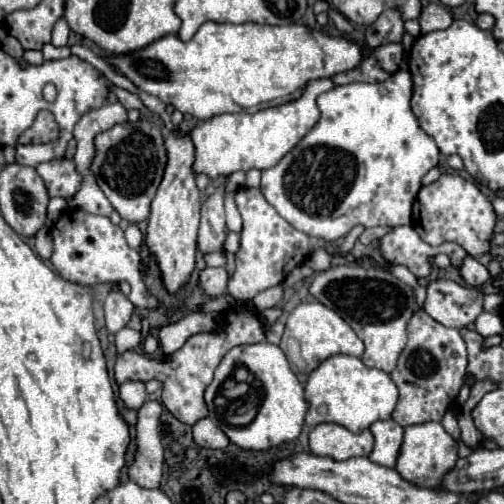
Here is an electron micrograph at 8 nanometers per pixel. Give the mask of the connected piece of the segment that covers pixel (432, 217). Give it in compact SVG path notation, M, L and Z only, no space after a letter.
M443 173L431 185L419 189L417 199L413 201L413 219L411 225L417 229L421 239L429 245L441 245L445 241L459 243L471 257L479 257L489 251L497 215L491 201L479 191L479 187L463 179L457 173Z

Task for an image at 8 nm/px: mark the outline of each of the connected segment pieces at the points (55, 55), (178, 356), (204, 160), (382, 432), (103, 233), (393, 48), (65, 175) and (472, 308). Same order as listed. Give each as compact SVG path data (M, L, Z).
M45 43L41 51L43 51L45 59L63 59L63 57L69 57L69 47L55 47L53 43Z
M237 301L233 307L225 309L221 313L221 319L217 321L217 329L211 333L197 333L187 339L187 343L177 349L171 355L159 355L151 357L147 353L137 353L137 351L125 351L117 363L115 363L115 381L121 385L125 381L149 381L157 379L163 385L163 405L183 423L193 425L201 417L207 415L205 401L203 401L203 391L213 381L213 371L219 365L221 357L233 349L235 345L241 343L259 343L265 341L265 327L253 309L251 303Z
M313 79L307 83L303 95L295 101L271 107L271 109L263 109L257 111L253 115L249 113L223 113L223 115L215 115L209 121L203 121L201 125L197 125L191 131L191 139L195 143L195 171L197 173L205 173L209 179L217 179L217 177L227 177L235 171L249 171L249 169L269 169L275 167L281 157L285 157L285 153L289 153L303 137L305 133L319 121L319 109L315 99L323 93L333 89L335 85L331 83L331 79Z
M385 419L385 421L371 423L369 431L375 437L375 445L369 459L383 467L395 467L403 443L403 427L397 425L393 419Z
M69 211L59 217L59 221L51 227L51 237L55 243L51 263L55 271L79 285L95 285L95 283L121 283L127 281L131 285L131 303L135 307L157 309L157 299L149 293L147 285L141 279L139 263L141 255L131 249L123 237L123 229L113 225L107 217L91 215L85 211Z
M387 43L387 45L377 47L373 51L373 57L377 59L377 63L381 65L383 71L395 73L403 59L403 47L401 47L401 43Z
M69 159L41 163L37 167L37 173L45 179L45 185L49 187L49 197L63 197L69 201L81 185L81 175L75 171L73 161Z
M435 279L427 285L423 309L445 327L461 329L483 313L483 293L451 279Z

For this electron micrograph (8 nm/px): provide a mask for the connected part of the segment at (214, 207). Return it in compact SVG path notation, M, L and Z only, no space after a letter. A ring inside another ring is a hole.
M225 183L215 189L215 193L201 207L201 227L199 227L199 251L223 251L227 227L225 227L225 209L223 209Z

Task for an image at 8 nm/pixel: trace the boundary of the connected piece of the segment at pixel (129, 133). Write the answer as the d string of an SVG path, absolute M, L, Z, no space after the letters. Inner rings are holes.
M151 121L121 123L105 133L99 133L95 137L95 147L97 155L91 169L95 171L95 175L107 181L109 203L129 223L138 224L145 221L149 217L151 202L161 183L163 169L167 163L167 153L159 127Z

